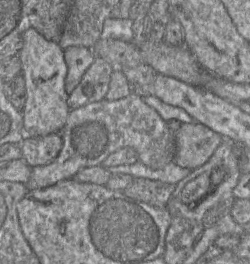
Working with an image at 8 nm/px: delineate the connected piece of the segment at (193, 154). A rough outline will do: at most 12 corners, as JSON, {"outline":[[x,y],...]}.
{"outline":[[199,123],[175,133],[174,162],[194,170],[224,138]]}

